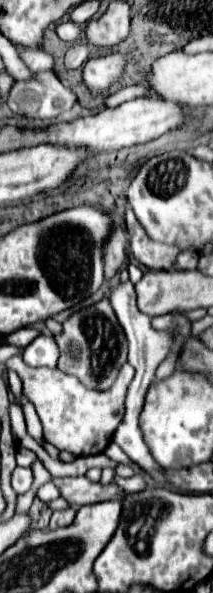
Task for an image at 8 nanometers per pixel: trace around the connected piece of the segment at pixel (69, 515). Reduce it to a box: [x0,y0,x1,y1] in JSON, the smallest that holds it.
[48,506,76,530]

